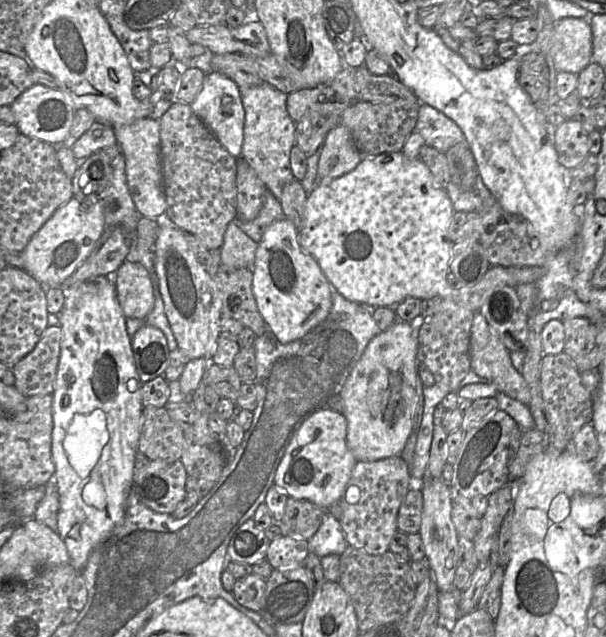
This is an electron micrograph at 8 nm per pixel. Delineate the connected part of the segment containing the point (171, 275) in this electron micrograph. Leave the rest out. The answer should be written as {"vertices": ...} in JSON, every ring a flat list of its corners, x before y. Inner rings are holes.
{"vertices":[[166,215,164,217,150,218,150,219,157,219,157,222,159,225,159,233,158,233,158,237,155,241,154,249,153,249,153,252,154,252,153,280,157,281,158,289,159,289,160,295,161,295,163,302,164,302,165,313,166,313,166,316,167,316,168,321,170,323,173,334,176,338,178,348,180,348,189,359,206,358,209,361,211,361,211,358,214,356,214,354,217,351,218,339,220,337,220,321,222,318,221,294,220,294,219,290,217,289,215,282,212,280,210,274,207,272,206,266,204,266,202,263,200,263,198,261,198,259,195,257,193,251,191,250,191,248,188,244,188,241,186,239,186,232,184,232,177,225,175,225]]}

